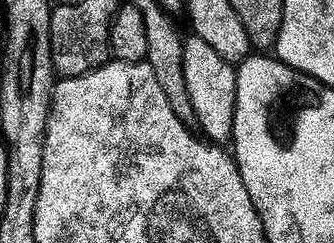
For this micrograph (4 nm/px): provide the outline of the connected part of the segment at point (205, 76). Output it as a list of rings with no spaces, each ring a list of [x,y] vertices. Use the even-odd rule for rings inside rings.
[[[196,36],[188,37],[183,48],[185,83],[188,85],[189,100],[196,112],[198,129],[204,135],[212,134],[207,136],[215,140],[219,140],[219,137],[230,139],[235,128],[236,67],[226,63],[209,44]]]

